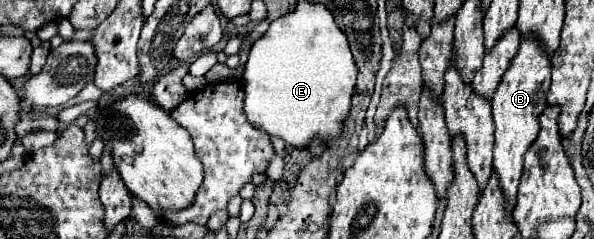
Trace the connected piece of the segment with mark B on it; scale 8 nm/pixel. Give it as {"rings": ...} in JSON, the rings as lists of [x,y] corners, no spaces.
{"rings":[[[522,38],[518,56],[512,60],[512,66],[506,70],[502,84],[492,100],[492,120],[494,120],[494,172],[500,184],[500,190],[506,200],[506,212],[512,212],[516,206],[518,180],[524,170],[524,154],[538,138],[540,122],[538,116],[546,108],[546,94],[550,88],[550,58],[540,42],[534,38]]]}

